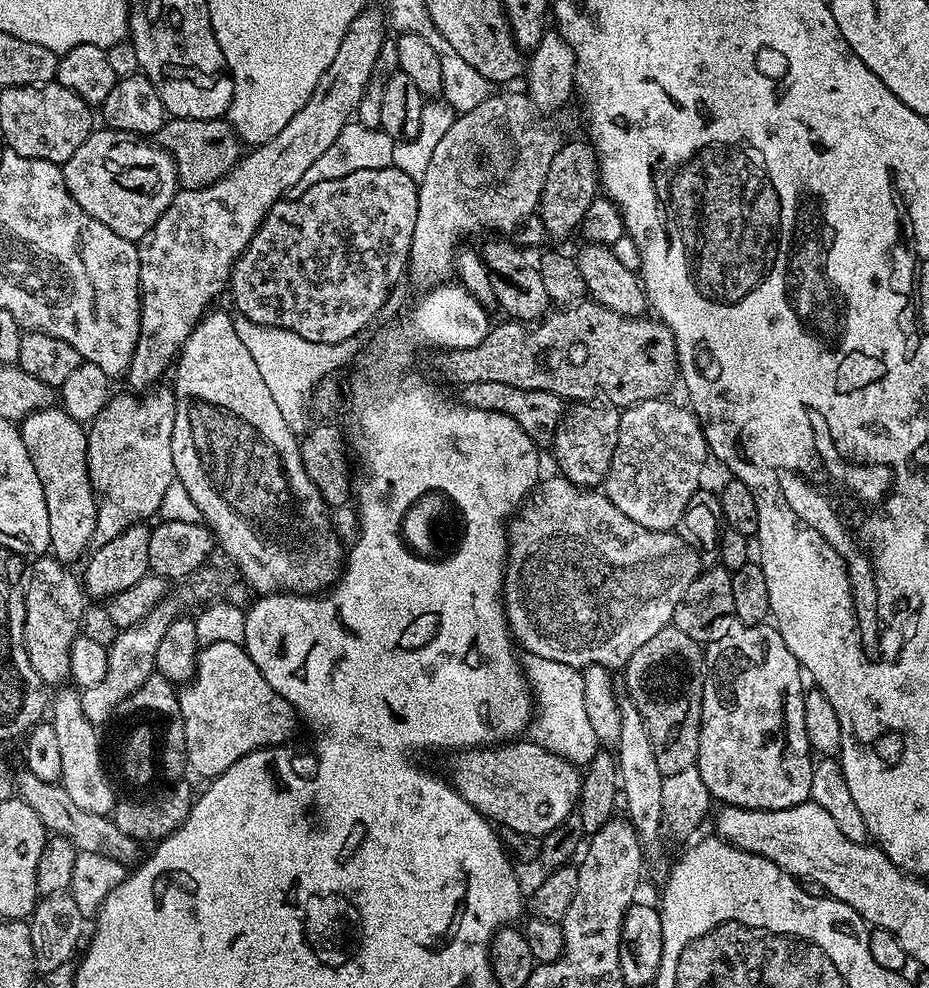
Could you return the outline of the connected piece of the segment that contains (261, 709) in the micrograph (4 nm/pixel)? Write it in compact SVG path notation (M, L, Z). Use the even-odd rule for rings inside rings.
M216 642L201 647L196 658L196 673L179 689L178 695L186 734L184 753L188 759L188 768L200 776L205 776L205 781L208 782L230 770L230 766L234 766L234 762L238 762L238 758L246 754L257 752L260 748L287 745L288 739L296 732L296 709L273 690L266 678L262 678L262 670L254 666L243 643Z

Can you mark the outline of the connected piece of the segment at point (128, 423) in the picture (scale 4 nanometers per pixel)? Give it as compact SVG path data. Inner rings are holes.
M156 386L151 390L145 391L143 394L137 395L140 396L135 400L132 396L120 396L120 394L113 395L112 399L109 400L108 404L101 410L101 412L96 416L96 419L91 421L90 427L87 429L88 434L88 477L90 478L90 482L92 483L92 493L96 496L96 529L94 530L94 534L92 535L92 544L99 546L105 544L106 542L110 542L110 538L118 538L118 534L122 534L122 530L126 530L132 524L139 524L141 522L151 521L151 516L154 517L159 513L160 507L162 506L162 498L166 495L166 490L170 490L170 486L176 480L176 471L174 470L174 450L172 449L172 435L174 434L174 414L176 413L176 394L175 391L171 387L168 388L160 388L164 386Z

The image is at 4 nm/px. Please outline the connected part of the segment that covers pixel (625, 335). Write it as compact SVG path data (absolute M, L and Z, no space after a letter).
M584 298L563 310L549 311L533 324L511 318L505 319L505 324L493 323L473 349L445 351L441 355L444 357L440 360L440 368L445 378L457 386L474 382L506 382L506 386L553 392L568 402L588 402L601 392L611 407L623 410L646 399L667 397L672 383L678 380L680 363L676 357L674 334L660 319L648 319L614 314L614 310Z

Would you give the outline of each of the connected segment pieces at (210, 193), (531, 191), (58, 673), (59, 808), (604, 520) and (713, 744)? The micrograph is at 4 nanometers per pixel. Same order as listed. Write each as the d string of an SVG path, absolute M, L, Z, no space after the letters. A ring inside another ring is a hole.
M375 6L365 8L362 14L358 14L358 18L354 18L354 22L350 22L350 30L346 38L342 38L338 54L334 54L334 62L330 62L318 86L314 86L314 94L310 94L306 106L302 106L302 110L298 110L298 114L294 114L294 118L290 118L290 122L282 126L279 134L268 143L253 147L249 156L248 153L241 155L236 165L225 176L218 178L218 182L205 188L177 191L172 205L164 211L162 218L158 218L155 226L140 239L136 249L140 263L140 334L126 373L129 386L140 389L132 390L148 390L157 382L163 381L160 379L163 378L164 371L173 367L186 338L190 338L190 334L196 329L196 323L213 307L212 299L223 288L225 291L229 287L232 267L254 238L266 214L279 200L287 197L290 188L326 153L338 134L353 119L354 113L359 109L362 94L370 82L374 62L378 62L378 54L384 45L384 30L386 31L385 13L381 9L379 12Z
M500 90L488 95L484 101L469 112L459 113L453 125L439 139L438 146L430 157L426 174L418 182L418 222L414 222L414 242L410 257L428 282L440 282L453 271L454 253L458 247L456 236L468 236L483 228L493 228L493 233L511 233L522 218L533 215L540 207L542 186L546 174L550 174L550 162L558 154L562 137L556 128L551 128L533 108L523 91Z
M37 556L27 565L22 576L24 590L24 645L30 666L45 685L60 686L71 677L70 650L81 635L86 609L86 593L81 581L55 556ZM85 600L85 602L84 602Z
M24 770L21 771L20 782L18 778L18 796L27 802L34 814L38 814L38 818L42 818L49 833L67 838L77 852L105 855L125 866L134 866L140 862L142 851L139 841L122 834L111 817L91 814L90 810L77 807L61 783L42 782L42 778L34 778L34 774Z
M559 474L546 480L507 525L508 558L502 599L508 630L525 653L538 658L550 658L581 670L592 664L609 670L623 669L638 646L671 625L674 606L682 602L682 594L702 570L700 556L675 531L646 529L626 517L603 491L579 488Z
M733 623L724 633L704 648L704 693L700 707L700 749L694 767L702 774L702 782L706 782L706 790L710 790L713 801L733 808L749 808L758 810L782 810L790 806L805 803L810 797L810 778L814 753L808 747L806 738L806 718L804 717L804 693L806 684L800 681L802 669L800 663L790 654L786 642L782 642L782 634L771 623L741 624Z

